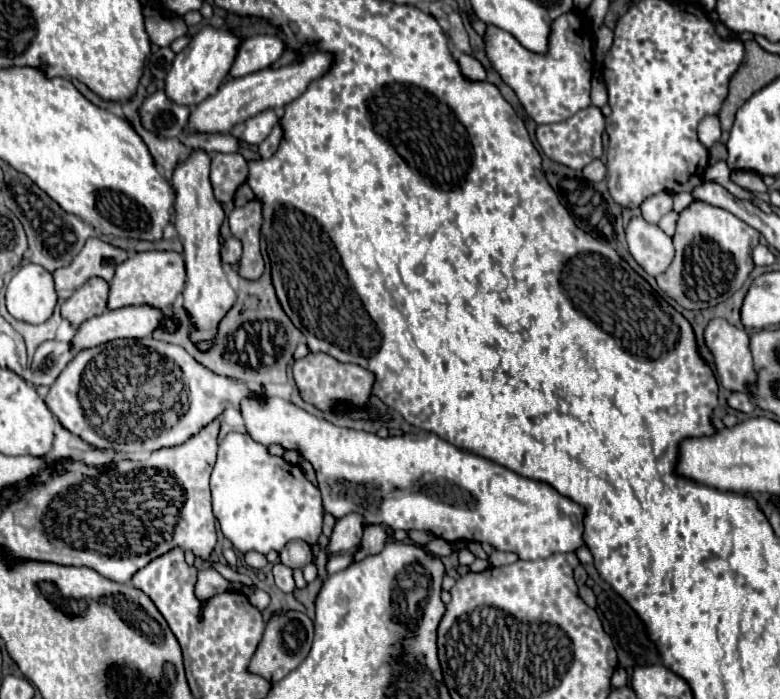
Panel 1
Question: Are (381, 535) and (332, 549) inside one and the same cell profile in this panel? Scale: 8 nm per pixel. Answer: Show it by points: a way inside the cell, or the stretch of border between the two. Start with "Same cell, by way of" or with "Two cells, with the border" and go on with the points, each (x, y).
Two cells, with the border (353, 553), (360, 546), (363, 530), (366, 528), (366, 525)

